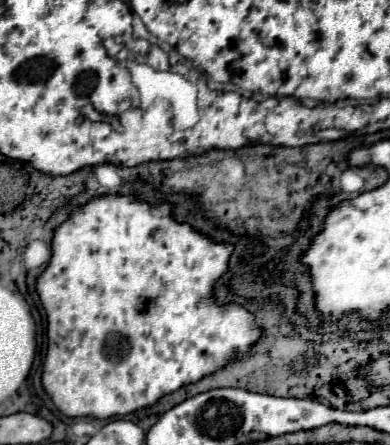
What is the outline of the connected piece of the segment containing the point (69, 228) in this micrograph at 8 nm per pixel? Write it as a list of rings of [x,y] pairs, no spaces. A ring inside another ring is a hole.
[[[102,196],[90,200],[86,206],[76,208],[70,218],[56,228],[54,240],[52,240],[52,258],[48,268],[38,278],[38,294],[42,300],[42,306],[48,316],[48,354],[44,360],[44,374],[42,374],[42,386],[54,400],[60,412],[66,416],[94,416],[94,418],[110,418],[110,416],[124,416],[134,410],[152,406],[162,396],[178,390],[184,384],[198,382],[200,378],[224,368],[234,354],[246,352],[260,336],[260,330],[256,328],[254,316],[244,310],[238,304],[230,306],[216,306],[216,302],[208,296],[212,292],[212,286],[216,278],[226,270],[228,258],[232,254],[230,244],[216,244],[208,236],[198,234],[188,224],[178,224],[170,216],[168,204],[146,204],[132,196]]]

